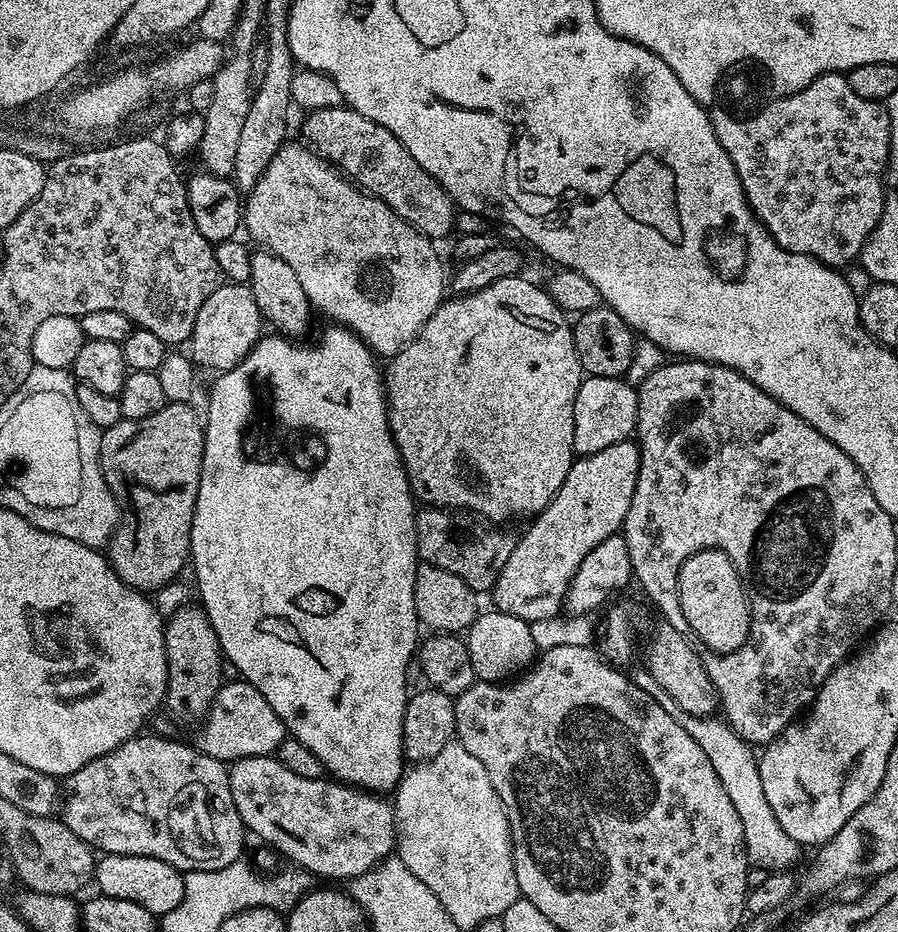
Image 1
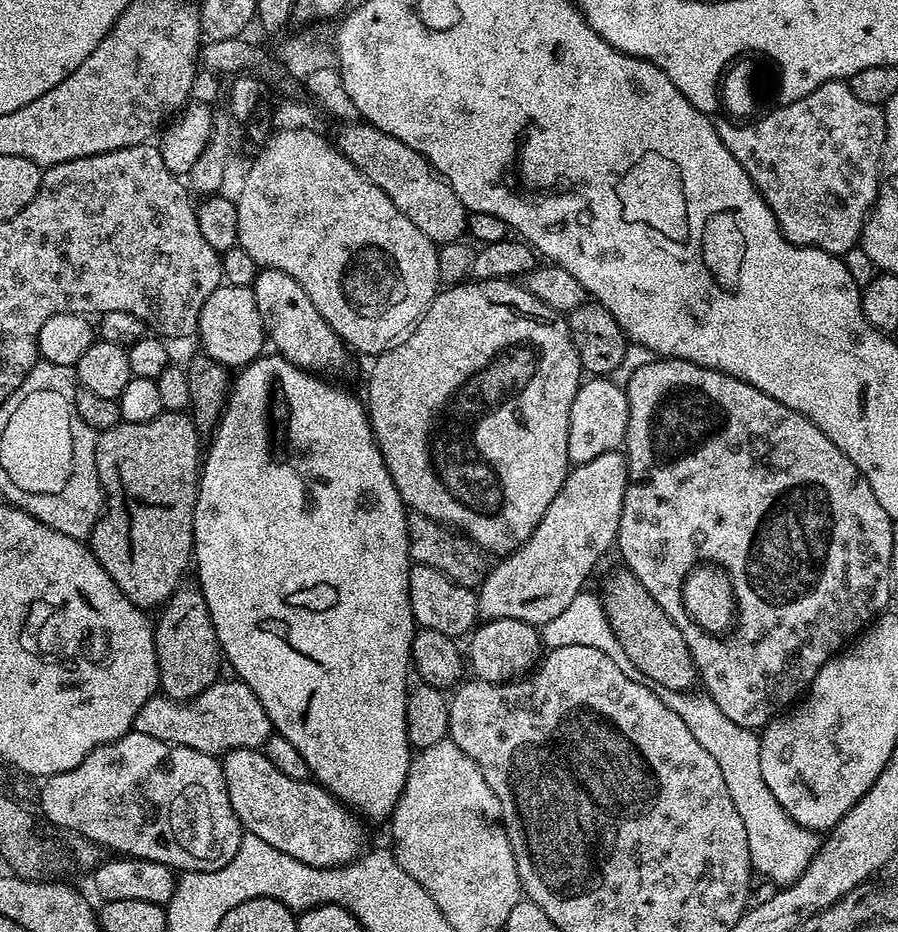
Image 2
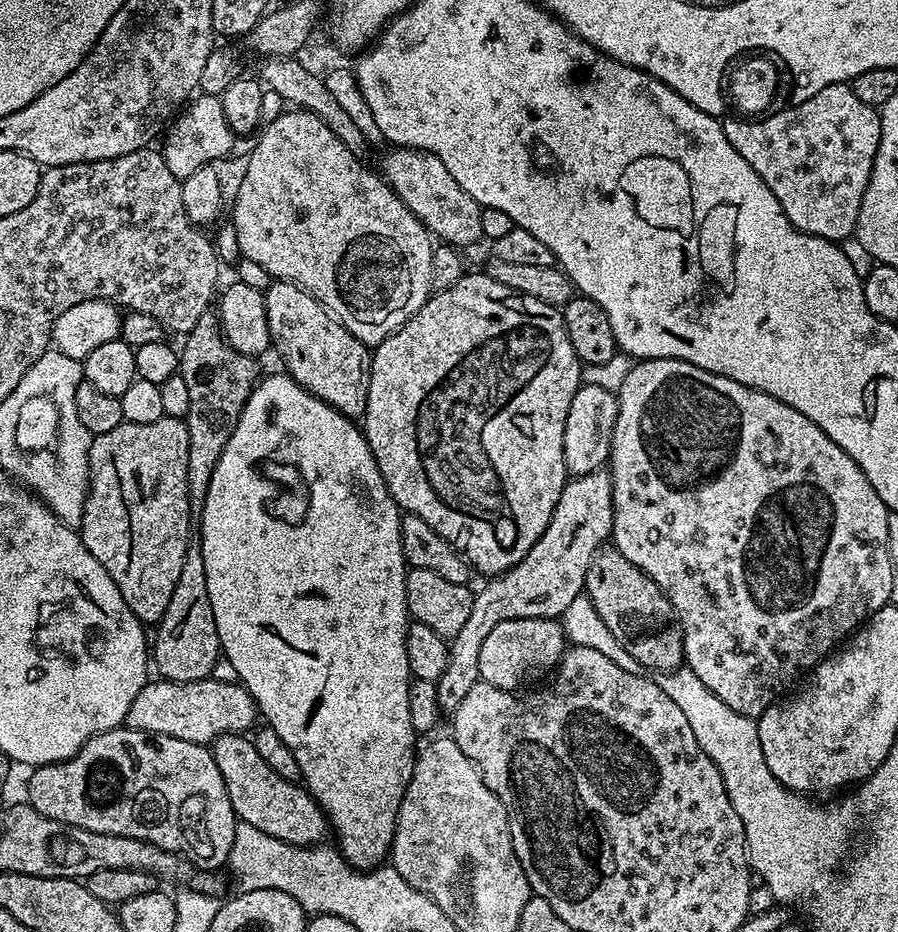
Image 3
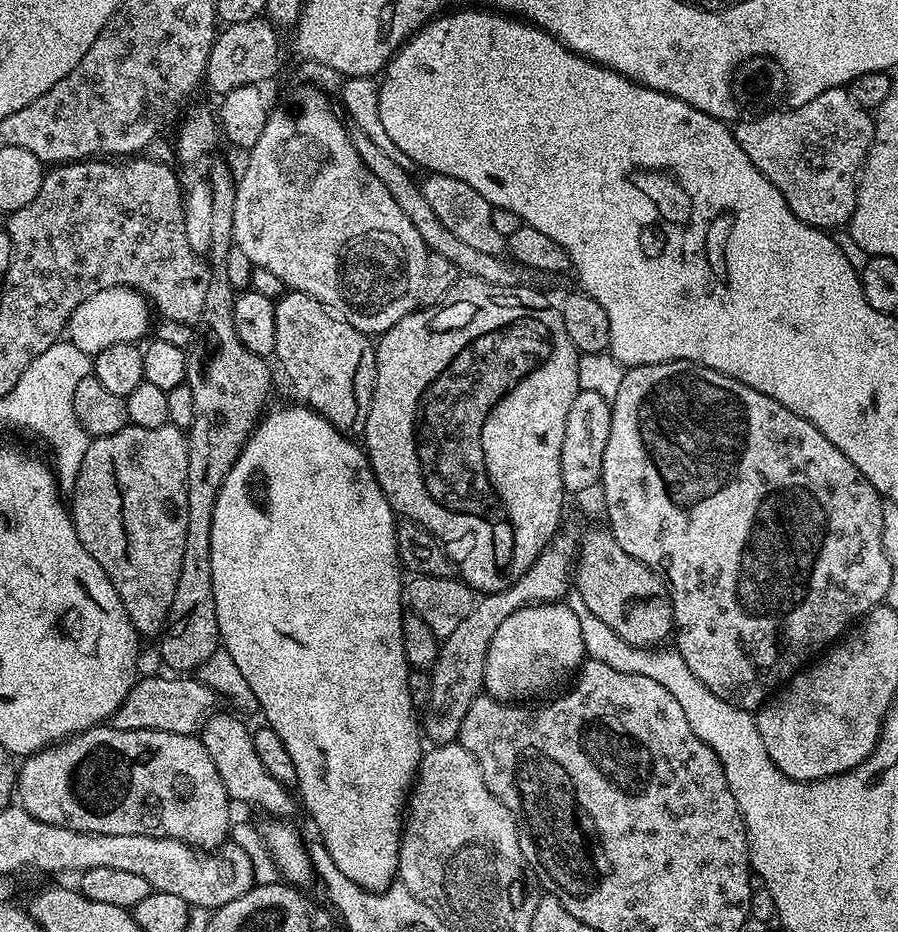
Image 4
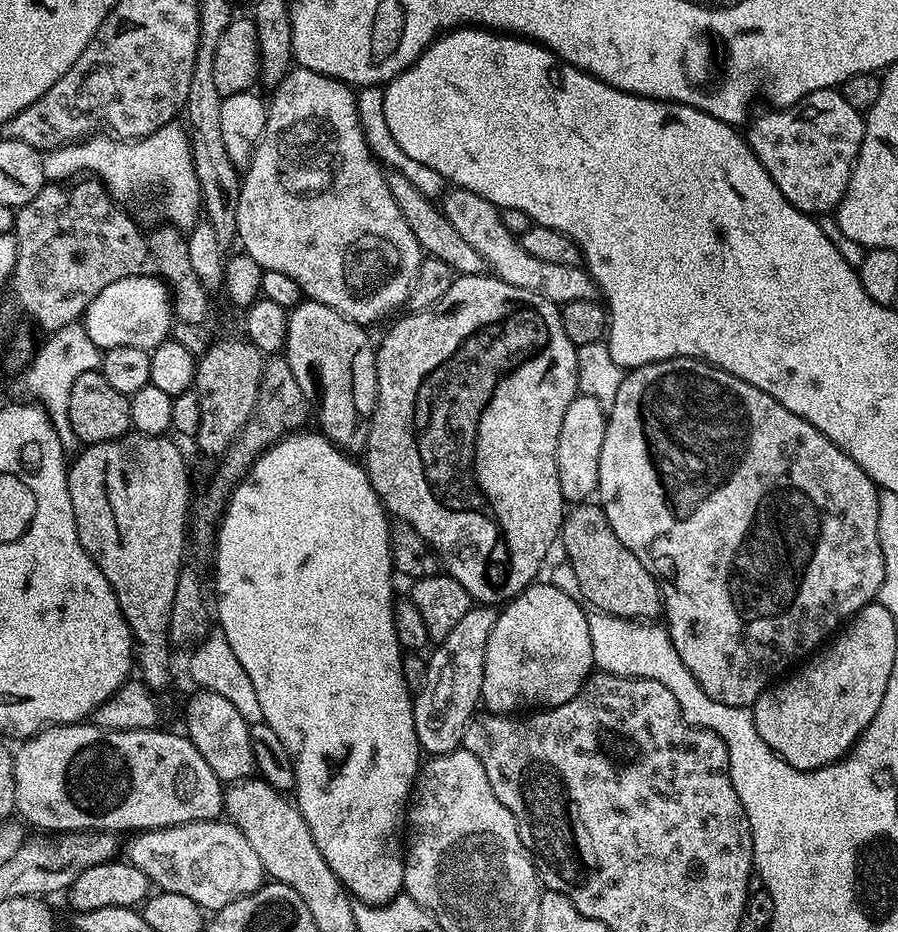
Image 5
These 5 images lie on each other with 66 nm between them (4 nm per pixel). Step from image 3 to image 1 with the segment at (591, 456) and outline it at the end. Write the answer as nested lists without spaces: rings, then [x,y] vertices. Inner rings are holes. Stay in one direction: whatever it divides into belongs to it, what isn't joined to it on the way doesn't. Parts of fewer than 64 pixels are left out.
[[[585,375],[574,398],[574,453],[577,457],[598,454],[606,446],[629,439],[638,418],[637,389],[618,376]]]

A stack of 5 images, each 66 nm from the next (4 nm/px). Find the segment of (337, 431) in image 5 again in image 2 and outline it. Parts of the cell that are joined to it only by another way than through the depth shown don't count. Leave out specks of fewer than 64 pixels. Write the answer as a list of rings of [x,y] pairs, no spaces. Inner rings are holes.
[[[260,268],[251,288],[267,339],[285,360],[317,374],[332,374],[328,372],[338,371],[347,362],[350,352],[344,341],[318,312],[318,306],[310,302],[310,294],[306,294],[306,290],[302,290],[302,286],[298,286],[290,274],[282,274],[282,270],[273,268]]]

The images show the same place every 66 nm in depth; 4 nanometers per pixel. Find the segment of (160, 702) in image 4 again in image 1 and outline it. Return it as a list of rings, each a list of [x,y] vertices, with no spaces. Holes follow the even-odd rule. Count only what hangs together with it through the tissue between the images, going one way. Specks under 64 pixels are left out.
[[[236,678],[233,684],[224,682],[209,706],[206,719],[199,725],[200,751],[210,758],[231,762],[255,756],[270,756],[286,738],[284,723],[274,714],[270,702],[258,694],[253,684]]]

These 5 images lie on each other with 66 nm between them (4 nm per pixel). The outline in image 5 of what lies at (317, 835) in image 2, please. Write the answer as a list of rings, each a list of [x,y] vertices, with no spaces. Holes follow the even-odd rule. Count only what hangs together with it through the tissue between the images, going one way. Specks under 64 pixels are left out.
[[[193,691],[188,700],[188,709],[184,712],[184,720],[188,723],[186,735],[192,745],[206,758],[210,770],[222,782],[237,782],[249,779],[256,772],[256,759],[252,749],[252,729],[243,720],[242,714],[222,694]]]

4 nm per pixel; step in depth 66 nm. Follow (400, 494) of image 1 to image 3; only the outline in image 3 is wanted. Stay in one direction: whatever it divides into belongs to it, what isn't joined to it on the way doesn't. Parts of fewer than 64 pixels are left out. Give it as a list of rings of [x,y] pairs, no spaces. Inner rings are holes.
[[[287,374],[279,375],[265,375],[257,383],[256,389],[252,391],[250,398],[245,403],[241,416],[237,420],[237,425],[234,426],[233,433],[230,434],[229,441],[226,442],[225,449],[222,450],[221,457],[218,458],[217,465],[214,467],[213,477],[210,478],[209,492],[206,494],[205,505],[198,519],[198,535],[201,540],[202,557],[206,566],[207,593],[210,598],[210,607],[214,612],[214,623],[217,627],[223,659],[228,660],[230,666],[234,666],[239,683],[243,684],[245,690],[254,698],[256,711],[262,717],[263,723],[267,727],[272,728],[274,734],[278,734],[278,738],[282,738],[282,742],[286,742],[286,746],[290,746],[290,754],[294,754],[294,759],[298,762],[298,770],[300,771],[300,780],[303,787],[307,788],[311,796],[319,802],[320,809],[328,817],[331,831],[334,833],[334,836],[336,832],[337,838],[340,839],[340,844],[338,843],[340,855],[357,870],[371,870],[381,867],[389,859],[392,850],[392,839],[396,833],[398,810],[402,806],[402,798],[404,797],[404,787],[408,785],[412,777],[418,751],[418,743],[416,744],[418,734],[410,726],[410,698],[408,697],[410,673],[408,671],[408,659],[406,658],[406,630],[410,623],[410,617],[408,615],[408,599],[406,598],[406,578],[408,577],[409,567],[404,563],[404,555],[402,554],[402,534],[400,533],[400,517],[402,513],[400,507],[394,502],[390,490],[386,490],[386,482],[378,470],[378,462],[366,442],[363,431],[358,427],[357,421],[343,416],[334,406],[322,402],[314,394],[301,391],[300,384],[292,379],[291,376]],[[296,392],[300,392],[300,400],[292,400],[295,398]]]

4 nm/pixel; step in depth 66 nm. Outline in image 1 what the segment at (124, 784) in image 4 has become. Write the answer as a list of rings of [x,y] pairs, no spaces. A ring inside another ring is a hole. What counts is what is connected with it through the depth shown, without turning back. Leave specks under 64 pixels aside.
[[[141,734],[122,742],[110,754],[86,762],[62,784],[62,819],[82,842],[100,854],[134,854],[158,858],[182,873],[222,871],[241,859],[246,829],[230,794],[225,761],[210,758],[199,747],[167,740],[164,734]]]

